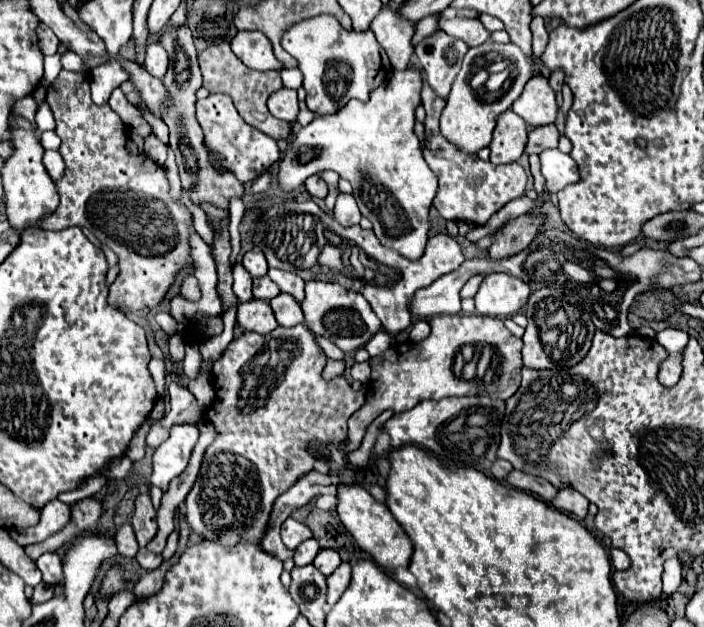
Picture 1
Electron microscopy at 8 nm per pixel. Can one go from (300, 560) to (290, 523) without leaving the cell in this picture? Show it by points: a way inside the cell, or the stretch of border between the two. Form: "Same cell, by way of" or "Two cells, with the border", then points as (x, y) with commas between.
Two cells, with the border (294, 551), (295, 548), (297, 548), (297, 546), (301, 544), (301, 542), (304, 542), (305, 540), (308, 540), (310, 537), (312, 537)

